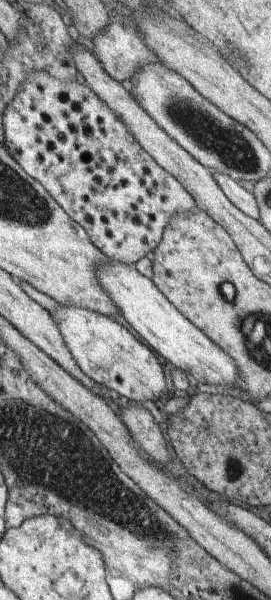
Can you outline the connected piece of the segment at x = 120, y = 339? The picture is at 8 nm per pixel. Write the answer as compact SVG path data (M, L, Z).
M59 304L50 314L54 317L62 338L81 371L108 392L116 396L125 396L136 404L146 400L158 400L162 394L168 396L165 368L158 362L158 356L138 338L134 338L124 326L100 313L76 305Z

